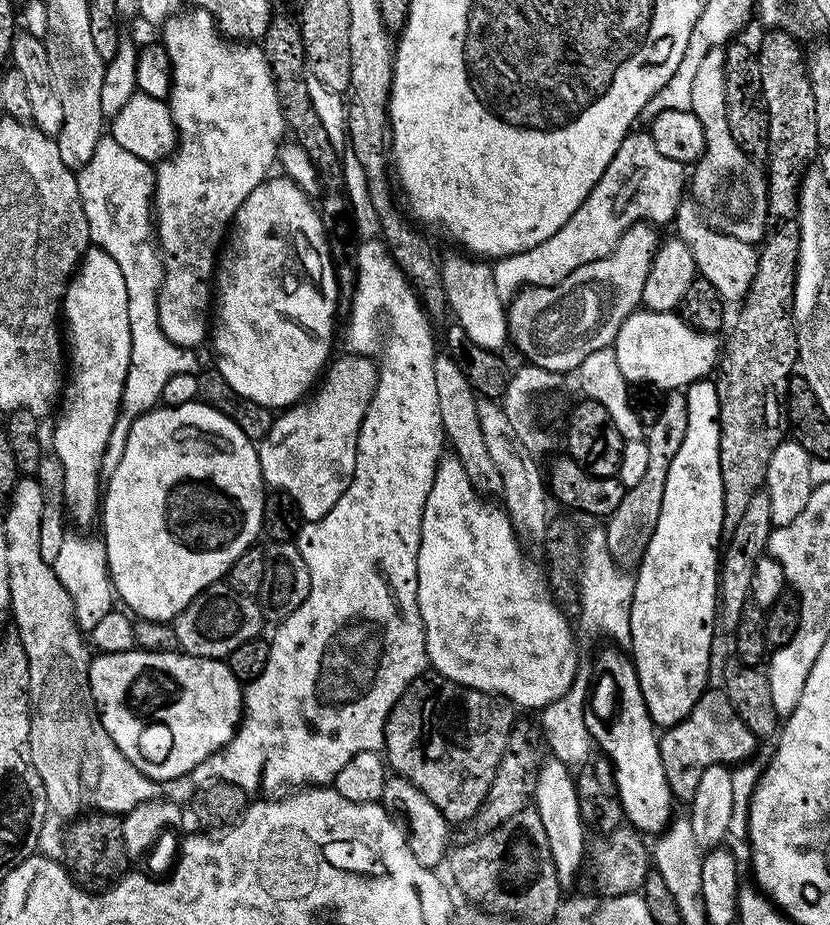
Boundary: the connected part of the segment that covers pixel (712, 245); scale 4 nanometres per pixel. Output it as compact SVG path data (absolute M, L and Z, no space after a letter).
M688 198L681 199L677 206L675 226L675 239L686 242L696 263L697 273L703 280L710 282L710 286L714 286L714 290L718 290L720 299L725 302L743 301L744 297L748 295L748 285L752 284L756 273L757 249L751 244L738 242L736 238L730 238L709 227L697 212L696 205Z

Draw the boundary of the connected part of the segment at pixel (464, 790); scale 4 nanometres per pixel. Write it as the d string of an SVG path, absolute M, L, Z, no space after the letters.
M439 674L414 678L398 702L394 702L386 718L382 752L387 767L395 775L414 782L414 786L418 786L418 790L422 790L422 794L426 794L426 798L438 806L440 813L449 822L456 826L463 825L484 805L484 799L502 762L508 735L512 733L512 725L518 719L518 712L515 711L517 709L511 700L477 688L467 688Z

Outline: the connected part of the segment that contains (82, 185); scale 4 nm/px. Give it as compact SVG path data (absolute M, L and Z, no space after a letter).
M104 134L94 146L94 154L90 154L90 160L76 172L76 181L78 182L78 194L82 198L82 210L86 210L88 239L95 247L110 254L110 258L114 258L114 262L118 262L118 270L122 270L122 278L126 281L126 314L130 318L130 366L126 374L124 393L120 399L120 413L114 422L110 442L104 451L102 468L105 473L111 474L118 466L118 462L122 462L122 450L126 450L126 438L132 423L143 412L149 412L160 404L162 386L166 386L166 382L174 374L197 371L197 353L193 349L183 348L170 342L170 338L166 338L166 334L162 334L162 326L158 322L156 299L160 293L160 282L164 279L164 266L157 245L154 243L156 174L153 165L130 154L125 147L118 146L118 142L111 135Z

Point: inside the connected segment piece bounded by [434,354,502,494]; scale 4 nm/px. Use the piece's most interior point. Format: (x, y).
(457, 399)

